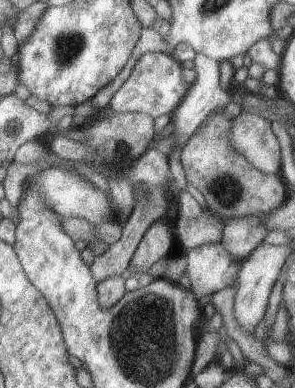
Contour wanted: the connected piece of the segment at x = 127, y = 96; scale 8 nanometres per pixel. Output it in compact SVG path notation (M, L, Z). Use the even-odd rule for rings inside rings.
M169 52L143 53L136 61L134 69L124 84L113 95L105 109L94 113L93 117L106 112L130 113L140 112L153 119L164 114L172 115L176 106L182 102L190 85L182 78L182 65Z

